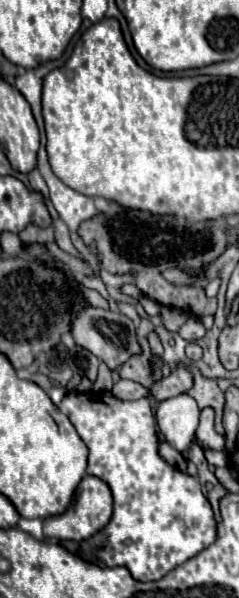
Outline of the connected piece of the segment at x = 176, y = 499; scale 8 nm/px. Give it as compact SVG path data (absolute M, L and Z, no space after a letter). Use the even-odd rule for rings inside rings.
M88 390L86 394L84 392L66 394L58 408L70 418L78 436L88 446L90 454L88 454L86 472L104 480L110 486L114 498L114 512L110 522L94 536L80 542L80 548L76 552L78 558L84 558L84 562L102 562L100 566L106 568L126 566L132 578L136 578L138 582L152 582L152 580L160 580L176 566L194 558L198 552L202 552L216 540L214 512L208 498L204 498L202 494L200 480L164 462L156 450L158 444L156 420L148 398L124 402L116 398L112 392Z

